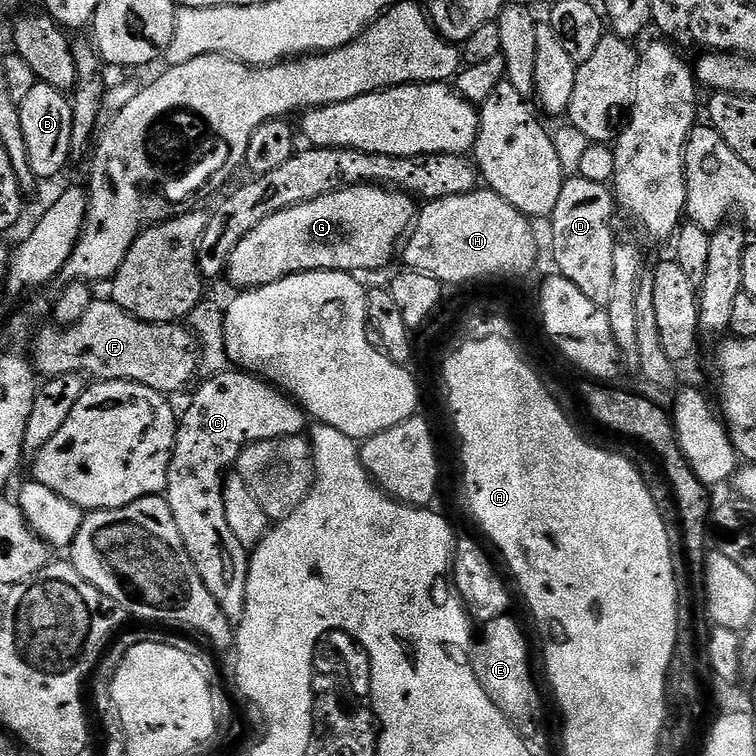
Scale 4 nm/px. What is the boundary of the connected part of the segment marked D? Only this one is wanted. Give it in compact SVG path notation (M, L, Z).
M578 174L567 177L562 186L562 195L558 197L558 206L554 206L550 217L552 223L552 260L556 263L555 271L565 276L590 302L598 307L607 309L610 302L610 294L614 291L614 250L618 243L618 237L612 233L612 219L618 213L618 201L613 189L608 184L590 182Z

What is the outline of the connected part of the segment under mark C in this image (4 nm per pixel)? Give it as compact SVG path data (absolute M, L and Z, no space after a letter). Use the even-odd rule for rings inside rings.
M225 370L216 375L209 375L207 378L201 379L202 382L196 388L196 393L192 396L192 401L188 404L188 409L182 412L178 420L176 429L176 444L172 448L172 461L168 467L168 486L166 489L166 499L170 510L174 514L174 522L178 522L178 534L182 534L182 542L186 546L186 554L190 554L190 562L194 562L194 570L198 570L198 578L202 578L202 582L206 586L206 590L210 590L210 594L214 598L214 602L218 602L218 606L222 610L222 614L226 614L226 618L233 622L238 622L244 616L246 610L246 582L248 581L248 561L250 559L249 549L243 548L237 538L234 538L233 531L230 530L229 523L226 522L226 510L223 504L223 488L226 473L235 465L240 451L246 444L253 443L257 440L278 440L285 436L299 436L305 430L304 420L306 421L306 413L295 400L289 398L279 388L268 383L267 380L250 372L243 370Z

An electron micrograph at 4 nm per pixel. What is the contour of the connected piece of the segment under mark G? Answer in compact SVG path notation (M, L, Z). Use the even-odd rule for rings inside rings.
M371 182L337 188L335 192L328 192L310 202L295 204L258 222L258 226L254 226L254 230L250 230L250 234L246 234L246 238L242 238L238 246L234 246L228 259L226 280L229 280L236 290L247 290L261 288L299 272L361 274L360 272L372 272L375 268L384 268L392 260L396 243L398 248L401 241L409 235L417 215L417 201L409 193L389 190Z

